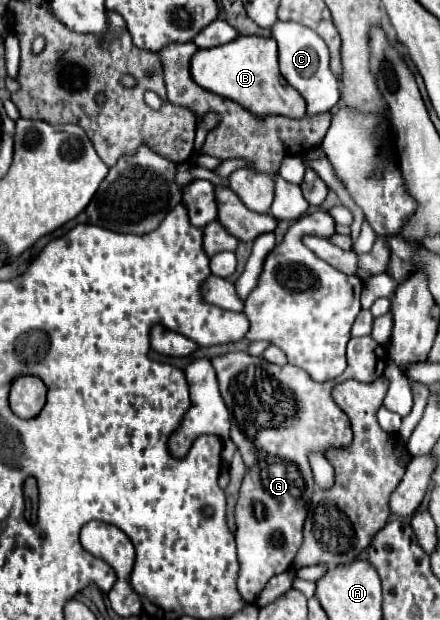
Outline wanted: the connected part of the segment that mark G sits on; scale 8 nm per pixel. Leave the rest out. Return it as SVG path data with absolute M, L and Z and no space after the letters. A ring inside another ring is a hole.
M371 336L351 338L345 374L325 382L315 382L305 370L291 364L279 370L279 366L247 352L231 352L215 358L211 364L231 416L231 440L239 446L249 468L235 506L235 540L239 560L237 590L241 598L253 602L271 576L291 568L301 548L307 506L313 494L309 454L319 452L325 456L331 448L347 448L351 444L351 422L333 402L331 388L349 378L373 382L385 370L385 352Z

